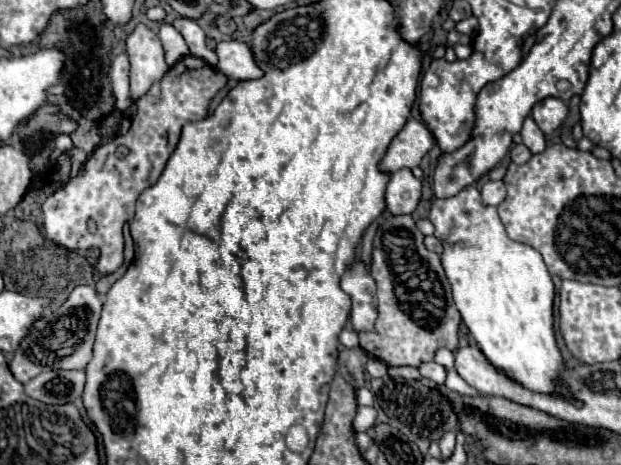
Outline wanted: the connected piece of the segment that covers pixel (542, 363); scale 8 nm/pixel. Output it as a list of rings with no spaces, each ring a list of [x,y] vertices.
[[[474,185],[462,189],[454,197],[436,199],[430,207],[428,217],[436,227],[434,237],[440,239],[444,247],[440,259],[452,285],[454,303],[484,357],[502,375],[520,383],[528,391],[560,395],[570,399],[576,407],[582,407],[582,401],[574,399],[560,381],[566,365],[554,335],[554,283],[542,261],[542,255],[538,255],[538,251],[534,251],[530,245],[516,243],[506,235],[496,207],[482,205],[480,191]]]

